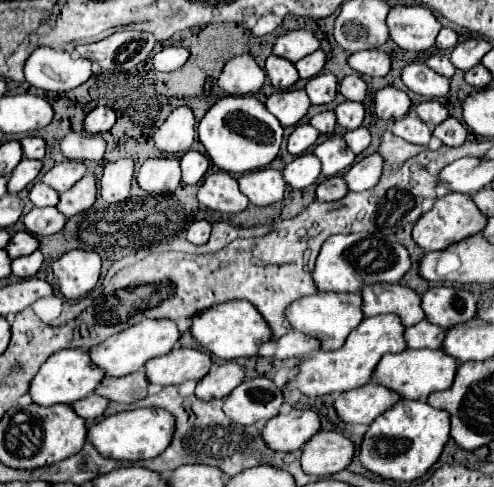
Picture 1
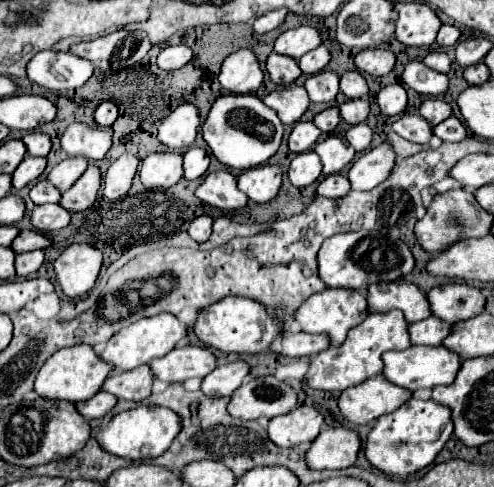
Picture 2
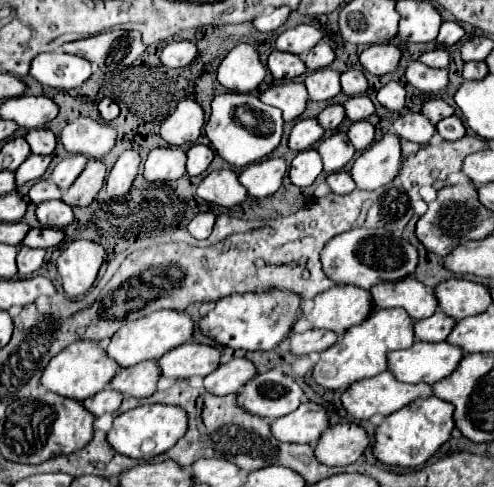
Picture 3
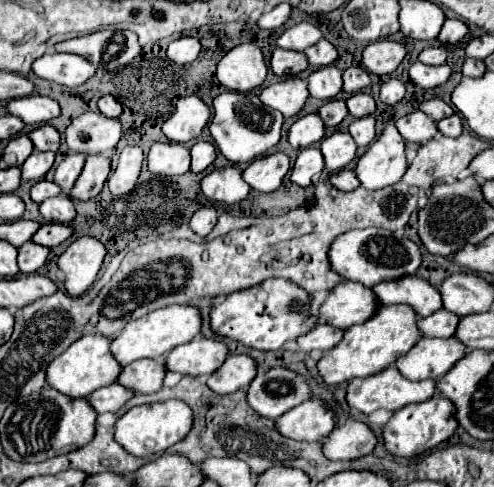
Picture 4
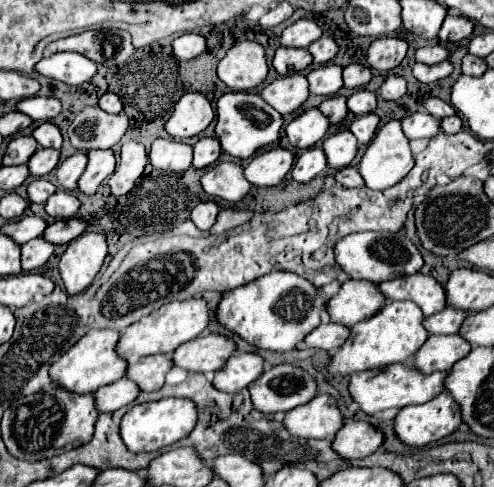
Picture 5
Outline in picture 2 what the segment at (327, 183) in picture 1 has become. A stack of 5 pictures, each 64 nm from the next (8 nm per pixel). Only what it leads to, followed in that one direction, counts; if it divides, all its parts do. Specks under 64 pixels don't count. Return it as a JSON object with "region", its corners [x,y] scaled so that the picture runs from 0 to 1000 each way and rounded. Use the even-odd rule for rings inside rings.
{"region":[[[672,357],[664,366],[656,366],[648,378],[644,378],[644,390],[640,390],[648,402],[660,402],[660,407],[692,407],[709,394],[709,378],[704,378],[704,366],[692,361],[692,357]]]}

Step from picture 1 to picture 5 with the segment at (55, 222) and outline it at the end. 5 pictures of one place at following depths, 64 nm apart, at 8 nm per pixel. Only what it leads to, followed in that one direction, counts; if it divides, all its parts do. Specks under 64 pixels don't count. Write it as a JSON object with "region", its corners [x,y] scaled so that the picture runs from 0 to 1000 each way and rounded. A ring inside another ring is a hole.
{"region":[[[117,390],[89,423],[93,439],[113,448],[113,452],[142,452],[158,439],[158,427],[162,427],[162,411],[154,402],[146,402],[142,394],[130,394],[130,390]]]}

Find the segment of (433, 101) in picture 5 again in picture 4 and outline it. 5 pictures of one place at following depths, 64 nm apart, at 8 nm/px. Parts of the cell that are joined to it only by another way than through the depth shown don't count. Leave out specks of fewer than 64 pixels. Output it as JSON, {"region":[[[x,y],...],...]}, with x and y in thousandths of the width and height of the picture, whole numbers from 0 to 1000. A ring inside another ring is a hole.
{"region":[[[874,201],[874,205],[854,209],[854,214],[850,214],[850,226],[858,226],[879,251],[887,251],[887,246],[919,234],[919,226],[915,226],[899,205],[891,205],[891,201]]]}

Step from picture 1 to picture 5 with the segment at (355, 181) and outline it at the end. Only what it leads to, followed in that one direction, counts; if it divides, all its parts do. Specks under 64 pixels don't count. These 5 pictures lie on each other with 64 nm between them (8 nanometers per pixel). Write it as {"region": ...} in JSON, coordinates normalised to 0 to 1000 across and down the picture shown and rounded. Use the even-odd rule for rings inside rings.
{"region":[[[810,246],[777,255],[745,296],[725,353],[749,390],[781,390],[834,349],[838,324],[826,283],[810,271]]]}

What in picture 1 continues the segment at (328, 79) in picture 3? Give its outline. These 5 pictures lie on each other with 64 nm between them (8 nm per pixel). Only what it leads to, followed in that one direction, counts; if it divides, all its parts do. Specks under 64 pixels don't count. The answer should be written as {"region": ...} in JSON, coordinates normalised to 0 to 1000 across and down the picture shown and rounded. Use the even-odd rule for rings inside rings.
{"region":[[[644,152],[619,172],[619,193],[628,197],[632,214],[664,214],[680,201],[684,168],[672,152]]]}

